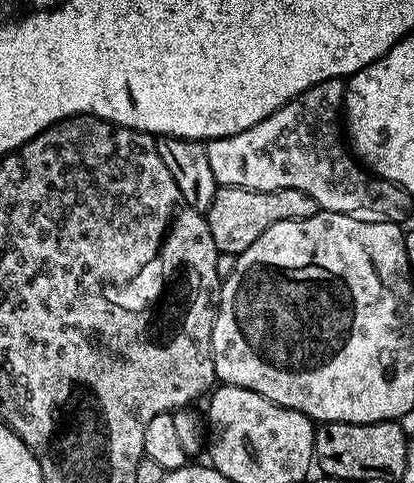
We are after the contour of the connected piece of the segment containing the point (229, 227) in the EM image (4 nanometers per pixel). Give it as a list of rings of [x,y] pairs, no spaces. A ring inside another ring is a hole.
[[[216,187],[215,197],[205,214],[209,234],[213,234],[213,242],[219,247],[220,253],[238,254],[249,250],[269,226],[273,226],[282,220],[300,220],[301,218],[313,218],[313,214],[320,211],[319,204],[309,194],[305,194],[296,188],[282,188],[281,190],[269,190],[258,192],[248,188],[224,188]]]

